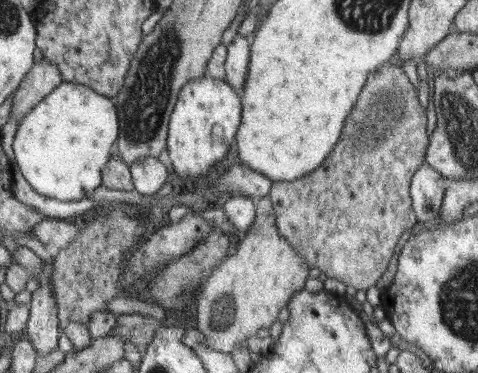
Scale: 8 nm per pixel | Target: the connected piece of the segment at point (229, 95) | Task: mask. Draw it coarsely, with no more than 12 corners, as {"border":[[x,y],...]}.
{"border":[[188,81],[169,118],[168,150],[185,180],[223,161],[242,122],[238,92]]}

